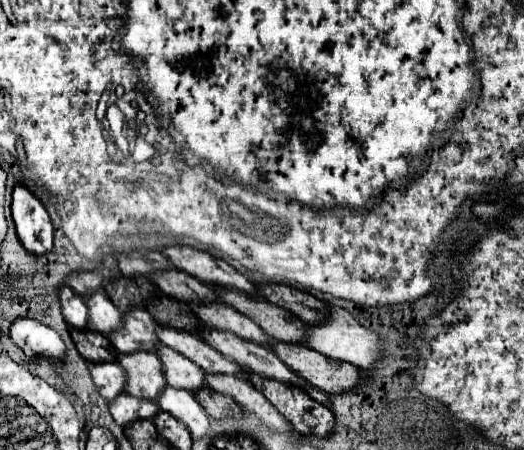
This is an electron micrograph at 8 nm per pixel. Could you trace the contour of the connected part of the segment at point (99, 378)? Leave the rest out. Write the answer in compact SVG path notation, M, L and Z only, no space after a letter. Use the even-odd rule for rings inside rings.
M87 361L87 367L89 367L91 379L97 385L101 397L111 401L123 391L125 373L123 373L123 369L117 363L109 363L109 361L93 363L93 361Z

